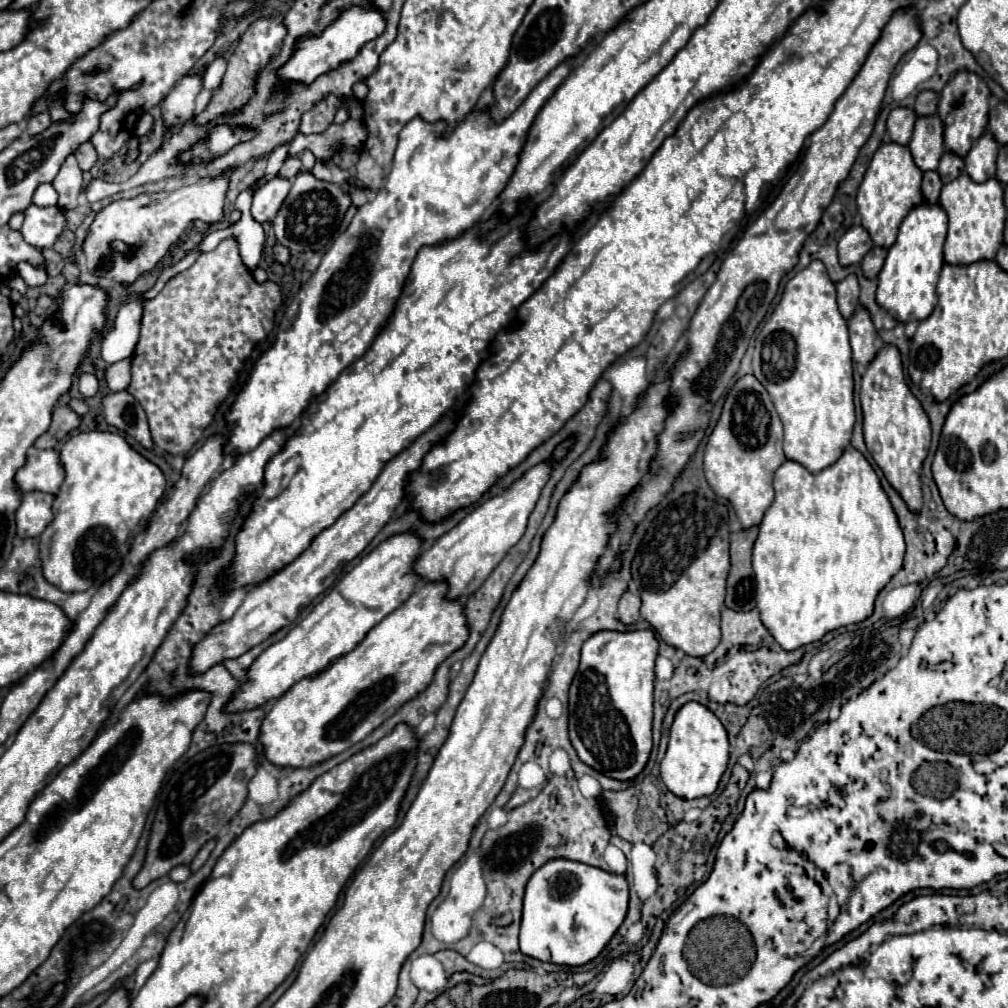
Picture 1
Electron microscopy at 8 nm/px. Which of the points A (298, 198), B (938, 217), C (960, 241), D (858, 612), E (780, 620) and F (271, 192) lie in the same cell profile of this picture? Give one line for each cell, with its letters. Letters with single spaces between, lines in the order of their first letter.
A
B
C
D E
F

